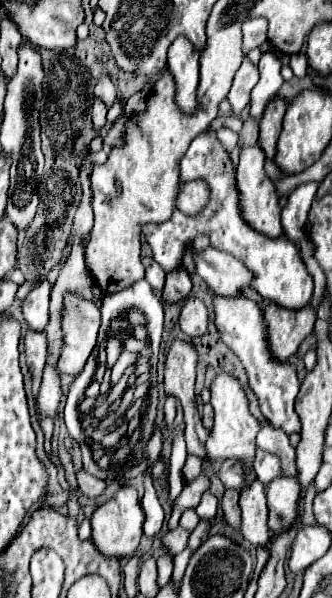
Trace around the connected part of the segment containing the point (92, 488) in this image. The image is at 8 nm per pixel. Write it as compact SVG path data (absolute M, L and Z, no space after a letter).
M84 468L76 474L76 478L78 478L80 490L82 490L86 496L90 496L90 498L96 498L96 496L100 496L100 494L106 490L106 480L100 480L100 478L92 476L92 474L86 472Z

